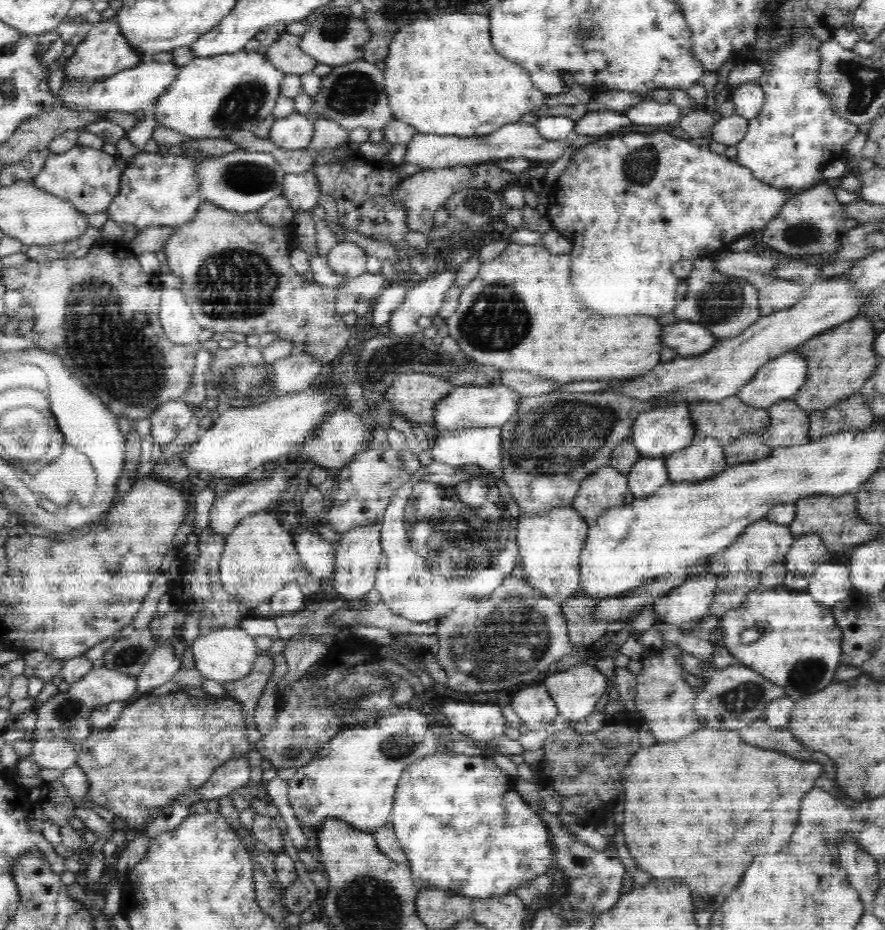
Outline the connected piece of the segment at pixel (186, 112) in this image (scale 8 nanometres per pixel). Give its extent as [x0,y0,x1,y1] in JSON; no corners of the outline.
[155,49,286,138]

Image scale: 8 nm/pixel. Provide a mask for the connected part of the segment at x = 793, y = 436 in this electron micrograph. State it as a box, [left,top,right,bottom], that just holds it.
[761,399,811,447]

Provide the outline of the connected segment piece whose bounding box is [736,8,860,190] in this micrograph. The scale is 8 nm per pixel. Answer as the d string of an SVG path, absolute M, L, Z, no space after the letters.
M806 8L800 18L790 24L782 46L772 48L768 58L759 62L763 72L758 83L765 92L764 104L760 112L749 119L748 132L736 144L737 160L764 182L804 190L823 180L826 167L841 161L846 146L860 128L835 111L833 96L821 87L820 47L826 40L815 34L817 17Z

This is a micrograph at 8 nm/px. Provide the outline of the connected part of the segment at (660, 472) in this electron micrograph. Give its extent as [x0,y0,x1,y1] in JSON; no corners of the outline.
[627,456,672,498]

